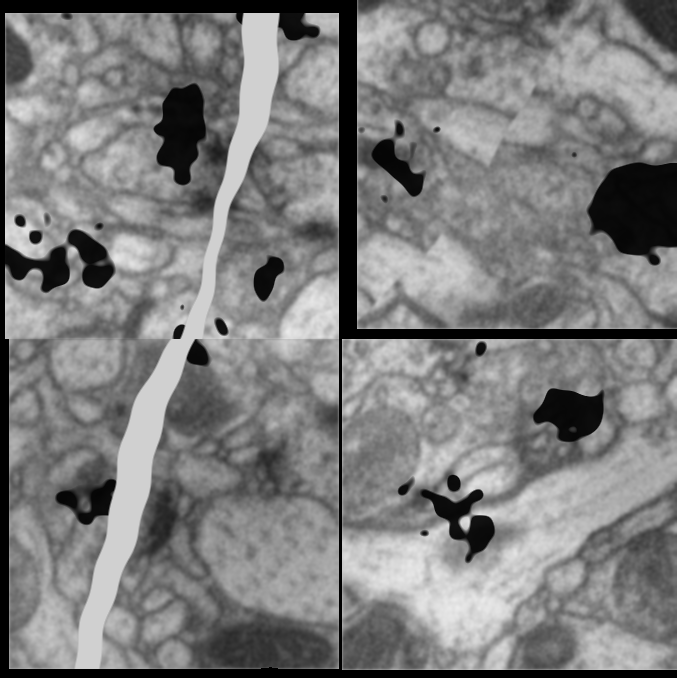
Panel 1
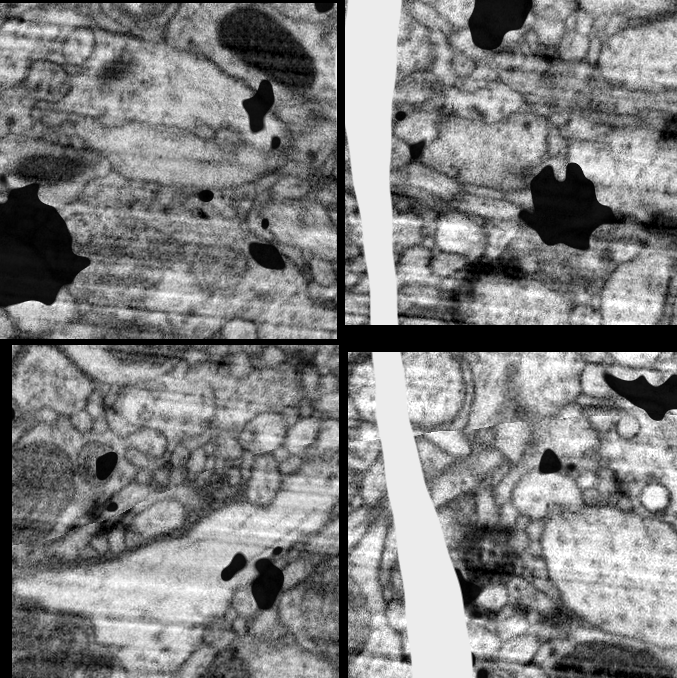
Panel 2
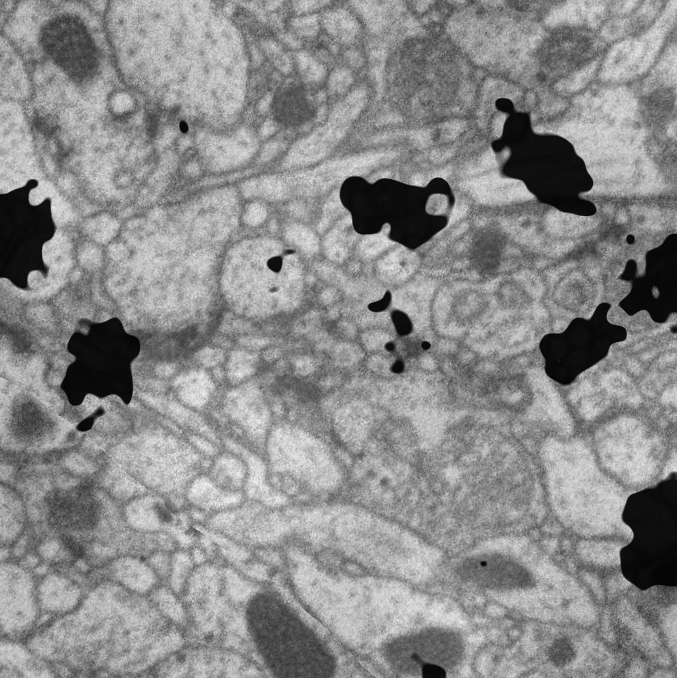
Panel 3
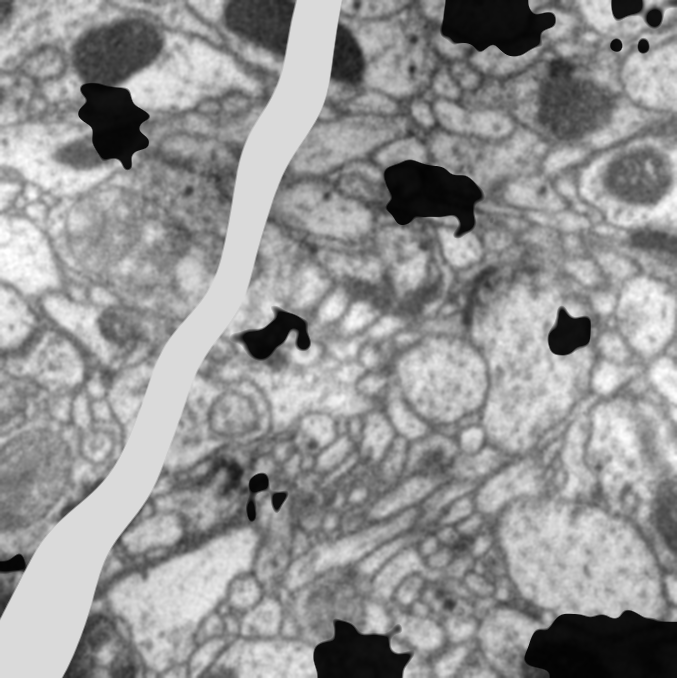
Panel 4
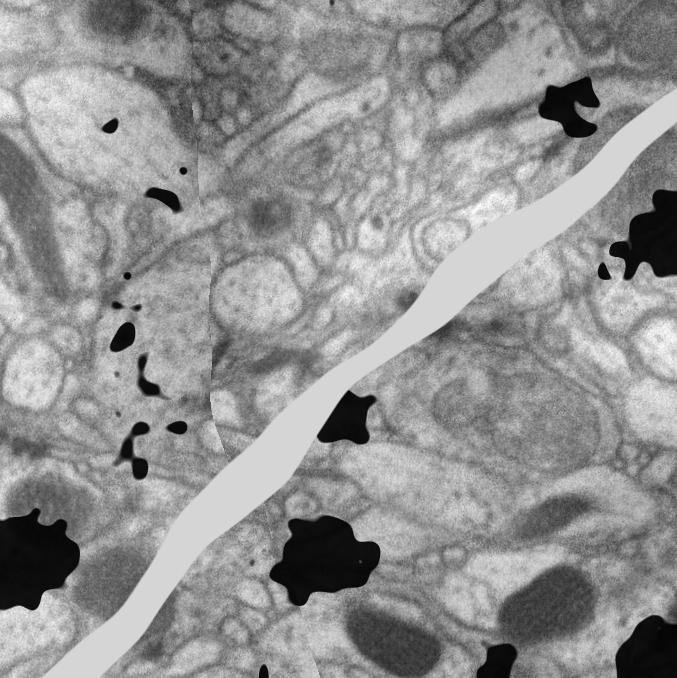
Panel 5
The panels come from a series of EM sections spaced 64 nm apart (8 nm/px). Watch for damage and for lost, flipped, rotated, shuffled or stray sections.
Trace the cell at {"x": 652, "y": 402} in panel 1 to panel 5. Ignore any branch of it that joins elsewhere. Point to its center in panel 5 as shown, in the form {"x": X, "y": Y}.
{"x": 373, "y": 233}

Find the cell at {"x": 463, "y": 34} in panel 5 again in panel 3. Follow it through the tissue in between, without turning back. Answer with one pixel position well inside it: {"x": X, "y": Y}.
{"x": 567, "y": 85}

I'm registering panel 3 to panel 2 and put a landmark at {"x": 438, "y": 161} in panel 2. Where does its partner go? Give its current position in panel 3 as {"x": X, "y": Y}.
{"x": 190, "y": 458}

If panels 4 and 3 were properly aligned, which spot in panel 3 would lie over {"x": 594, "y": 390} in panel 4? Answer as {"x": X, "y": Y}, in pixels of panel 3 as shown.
{"x": 122, "y": 221}

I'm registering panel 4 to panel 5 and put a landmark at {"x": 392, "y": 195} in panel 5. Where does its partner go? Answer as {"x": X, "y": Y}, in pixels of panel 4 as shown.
{"x": 292, "y": 465}

